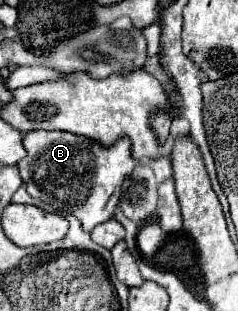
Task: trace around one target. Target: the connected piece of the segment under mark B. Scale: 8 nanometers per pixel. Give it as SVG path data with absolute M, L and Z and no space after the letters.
M37 131L27 133L23 145L27 155L17 167L31 197L49 203L55 211L73 213L87 233L113 217L113 211L119 205L121 185L137 165L137 161L129 157L129 141L117 141L113 149L101 149L101 145L73 133Z

